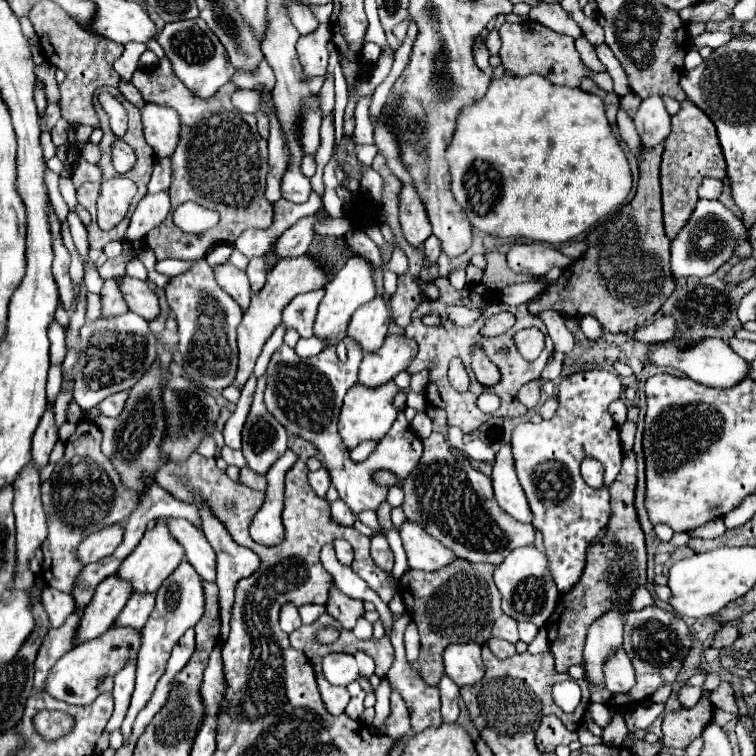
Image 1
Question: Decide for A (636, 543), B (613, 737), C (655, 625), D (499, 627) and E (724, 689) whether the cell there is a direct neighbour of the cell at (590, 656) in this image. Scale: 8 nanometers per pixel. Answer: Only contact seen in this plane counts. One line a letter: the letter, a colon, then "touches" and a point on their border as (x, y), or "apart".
A: touches (590, 626)
B: apart
C: touches (622, 629)
D: apart
E: apart

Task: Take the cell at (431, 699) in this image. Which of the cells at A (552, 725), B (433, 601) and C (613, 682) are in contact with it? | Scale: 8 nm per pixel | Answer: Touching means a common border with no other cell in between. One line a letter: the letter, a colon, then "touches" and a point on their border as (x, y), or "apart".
A: apart
B: touches (420, 676)
C: apart

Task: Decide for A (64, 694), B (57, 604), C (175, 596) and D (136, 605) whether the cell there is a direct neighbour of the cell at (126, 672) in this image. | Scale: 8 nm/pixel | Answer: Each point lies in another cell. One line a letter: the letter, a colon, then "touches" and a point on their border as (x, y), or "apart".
A: touches (118, 670)
B: apart
C: touches (132, 693)
D: apart

